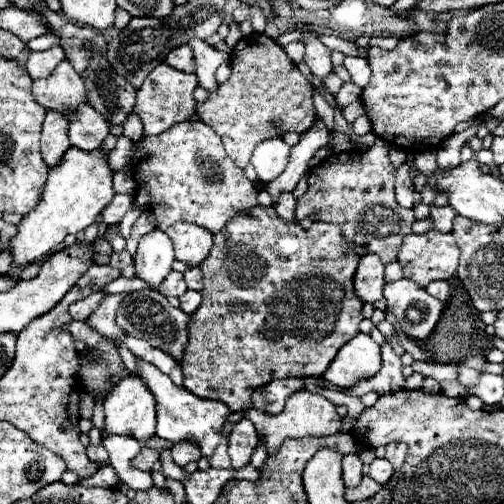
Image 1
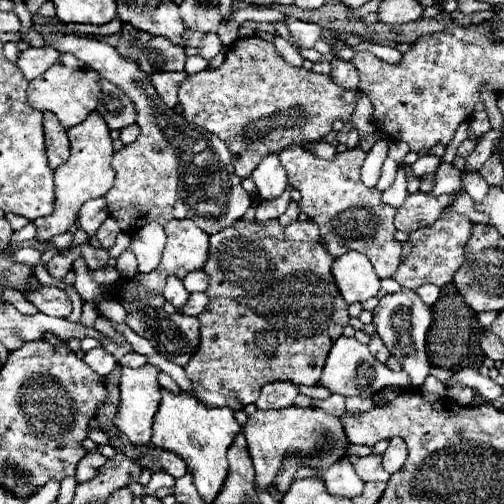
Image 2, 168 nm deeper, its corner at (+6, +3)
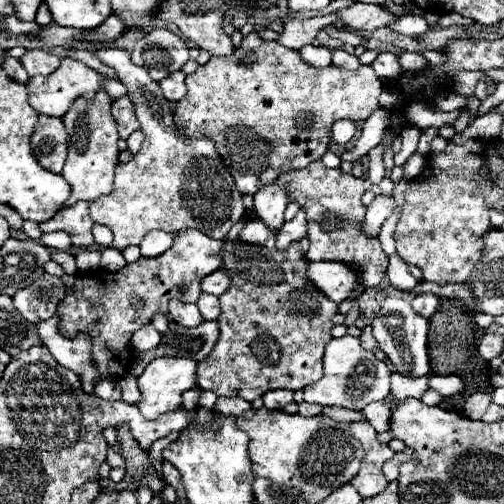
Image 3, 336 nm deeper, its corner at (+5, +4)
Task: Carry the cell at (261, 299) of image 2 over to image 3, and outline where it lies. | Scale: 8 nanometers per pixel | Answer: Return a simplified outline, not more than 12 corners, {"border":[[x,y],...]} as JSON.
{"border":[[227,239],[197,385],[255,401],[323,375],[337,303],[301,243]]}

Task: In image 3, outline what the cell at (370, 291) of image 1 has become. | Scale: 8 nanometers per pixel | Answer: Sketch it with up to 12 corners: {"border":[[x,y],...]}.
{"border":[[311,263],[307,277],[335,303],[361,289],[353,267]]}

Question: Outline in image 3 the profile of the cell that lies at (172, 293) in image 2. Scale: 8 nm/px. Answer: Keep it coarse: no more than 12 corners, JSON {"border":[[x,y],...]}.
{"border":[[169,301],[169,315],[183,327],[203,321],[193,303]]}

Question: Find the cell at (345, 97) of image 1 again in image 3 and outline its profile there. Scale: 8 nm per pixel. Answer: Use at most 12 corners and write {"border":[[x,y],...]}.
{"border":[[333,51],[333,65],[349,71],[361,67],[353,53]]}

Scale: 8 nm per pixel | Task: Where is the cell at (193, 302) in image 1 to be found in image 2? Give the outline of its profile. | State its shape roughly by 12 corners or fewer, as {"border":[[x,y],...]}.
{"border":[[190,294],[184,314],[200,316],[208,308],[206,294]]}

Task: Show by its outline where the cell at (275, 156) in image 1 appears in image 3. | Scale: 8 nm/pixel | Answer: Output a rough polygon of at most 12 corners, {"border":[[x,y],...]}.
{"border":[[277,183],[255,193],[255,215],[269,227],[283,225],[289,199]]}

